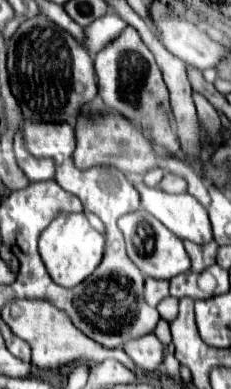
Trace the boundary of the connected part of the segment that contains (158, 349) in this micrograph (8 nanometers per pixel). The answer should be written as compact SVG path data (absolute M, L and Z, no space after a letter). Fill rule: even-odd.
M153 333L127 341L123 349L133 359L133 363L143 371L157 371L165 357L165 347Z

